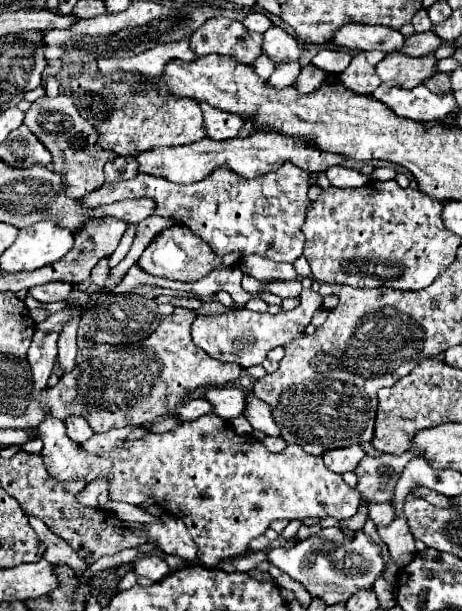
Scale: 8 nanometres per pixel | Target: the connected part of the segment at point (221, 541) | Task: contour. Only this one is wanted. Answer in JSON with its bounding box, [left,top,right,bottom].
[38,414,360,568]

